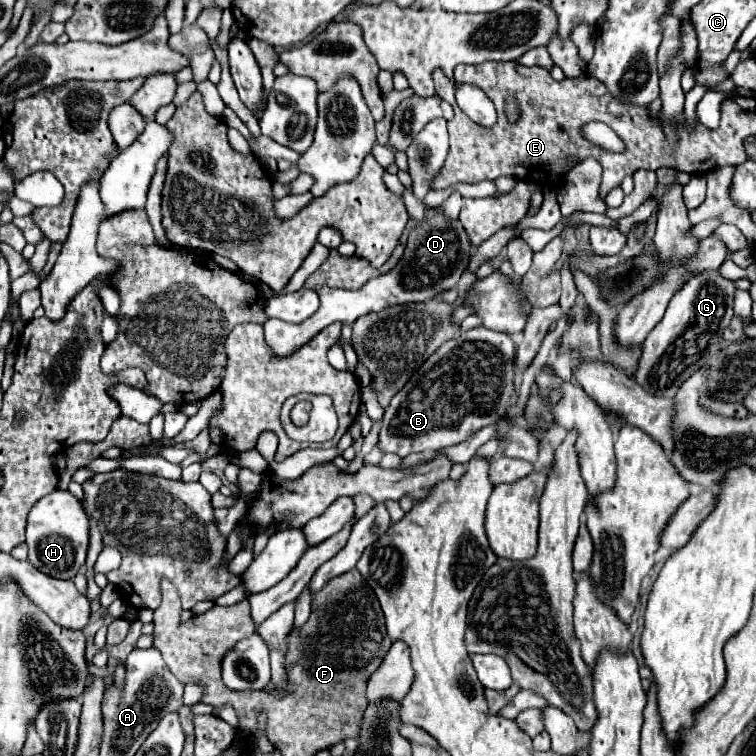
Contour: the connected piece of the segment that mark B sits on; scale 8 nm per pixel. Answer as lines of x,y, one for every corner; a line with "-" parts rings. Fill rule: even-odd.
485,326
471,328
461,332
457,338
449,340
449,370
447,360
447,348
439,348
415,374
413,378
403,386
401,392
395,394
391,404
385,408
381,430
379,430
379,450
383,454
393,452
401,458
405,458
411,452
425,452
425,450
439,450
445,446
453,446
459,442
465,442
471,434
479,432
485,426
495,424
497,426
497,438
503,442
503,454
509,458
521,458
527,462
537,460
539,452
539,440
529,434
527,430
519,428
515,422
509,422
511,408
517,404
517,392
515,392
515,342
509,334
501,334
495,330
485,330

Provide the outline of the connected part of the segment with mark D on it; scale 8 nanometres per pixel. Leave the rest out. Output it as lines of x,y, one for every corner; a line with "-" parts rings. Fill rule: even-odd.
437,212
433,218
419,222
409,232
409,240
407,240
405,252
401,256
401,262
393,270
389,270
383,276
371,278
359,290
332,289
327,286
316,289
320,299
319,310
301,324
289,324
283,320
267,320
265,322
265,342
271,348
273,356
287,358
289,354
297,352
305,342
309,342
313,336
317,336
325,326
329,326
333,322
353,324
359,316
365,316
369,312
379,312
387,306
423,302
423,300
435,298
435,296
443,294
445,290
451,290
457,286
461,274
469,266
469,258
471,258
471,242
467,238
467,232
461,226
461,222
449,220
441,212

